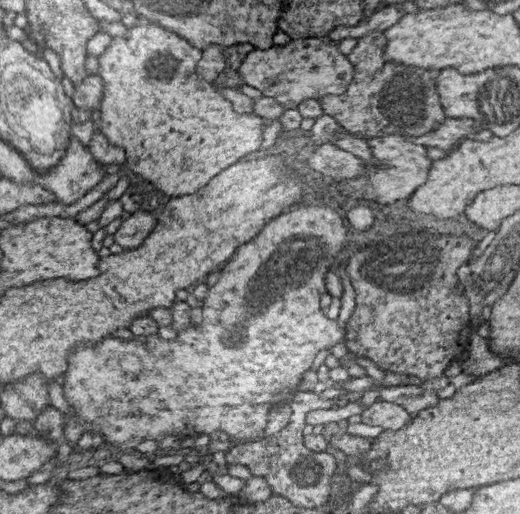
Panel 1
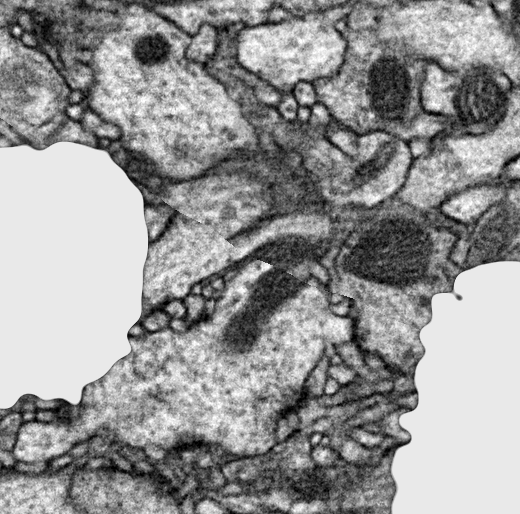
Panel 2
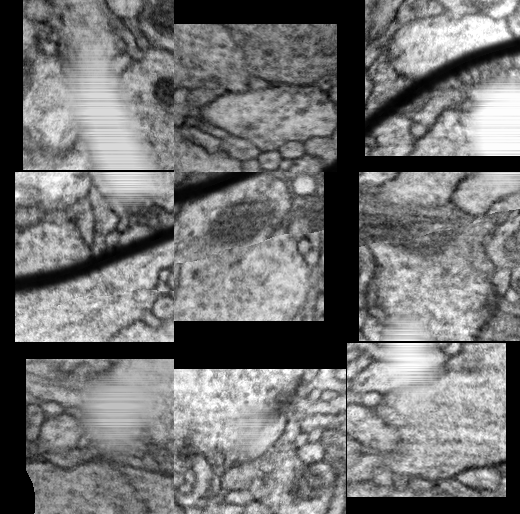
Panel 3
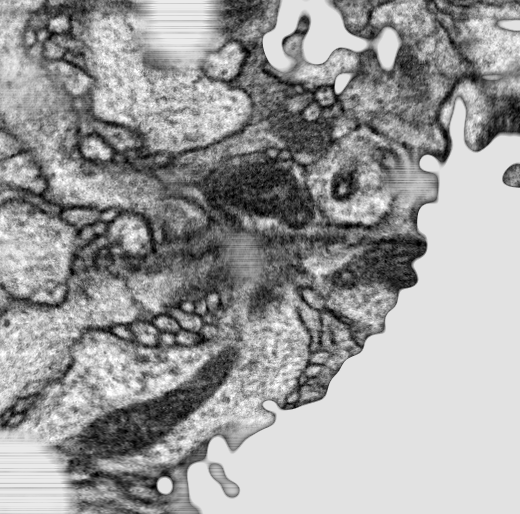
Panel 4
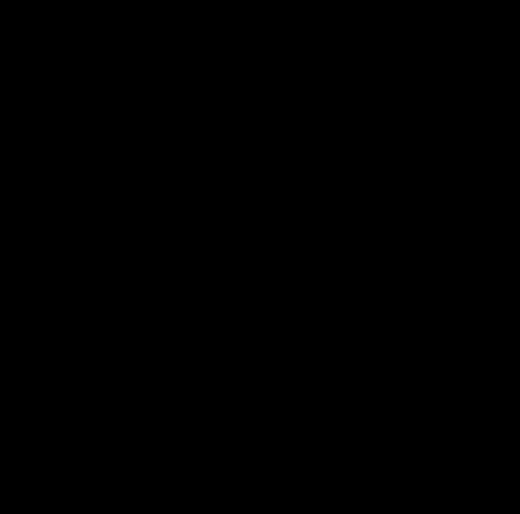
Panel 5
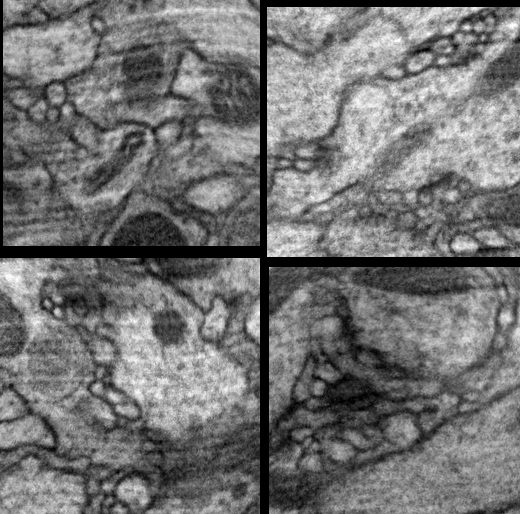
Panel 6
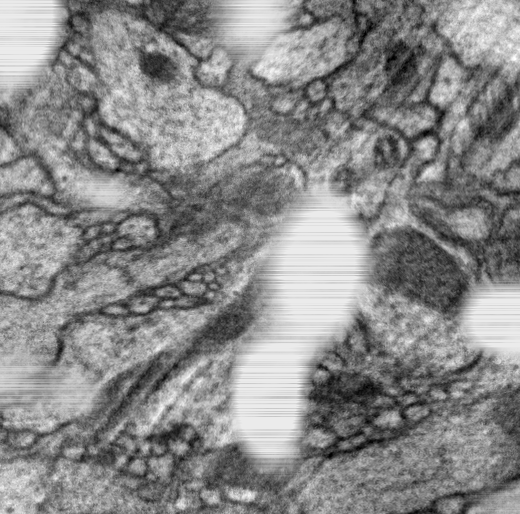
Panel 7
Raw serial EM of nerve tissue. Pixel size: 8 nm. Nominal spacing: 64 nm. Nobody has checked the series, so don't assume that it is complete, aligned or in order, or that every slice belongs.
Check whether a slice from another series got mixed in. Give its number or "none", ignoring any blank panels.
none

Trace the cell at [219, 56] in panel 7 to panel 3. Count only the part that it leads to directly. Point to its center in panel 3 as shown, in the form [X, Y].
[177, 109]

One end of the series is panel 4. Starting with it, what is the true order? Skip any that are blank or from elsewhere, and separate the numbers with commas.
4, 7, 6, 2, 1, 3

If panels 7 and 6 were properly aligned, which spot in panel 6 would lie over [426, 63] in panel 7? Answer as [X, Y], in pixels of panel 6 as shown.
[167, 59]

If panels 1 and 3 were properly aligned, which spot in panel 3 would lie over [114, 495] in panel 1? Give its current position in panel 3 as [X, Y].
[153, 493]

